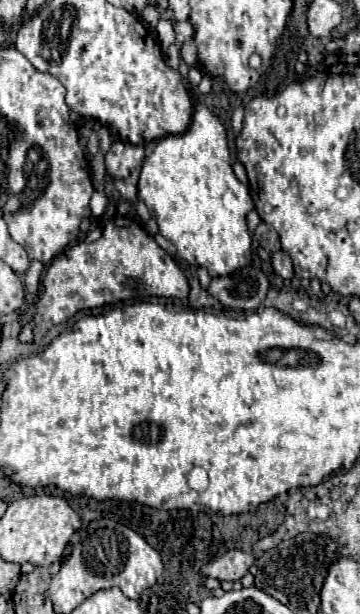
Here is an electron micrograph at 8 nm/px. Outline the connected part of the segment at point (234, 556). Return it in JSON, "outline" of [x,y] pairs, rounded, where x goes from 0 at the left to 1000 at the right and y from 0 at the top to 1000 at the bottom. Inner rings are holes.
{"outline":[[[642,896],[631,902],[619,902],[614,909],[592,912],[586,919],[564,922],[553,928],[558,938],[586,938],[586,941],[603,941],[608,948],[619,945],[642,945],[642,948],[658,948],[681,938],[681,932],[692,928],[692,922],[703,919],[703,906],[686,902],[686,899],[669,899],[669,896]]]}

